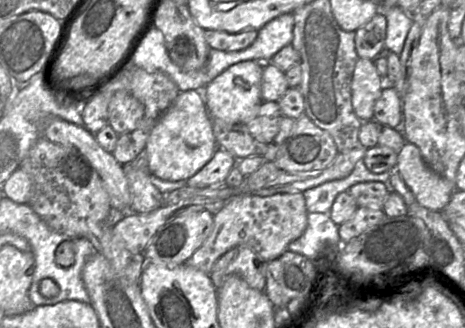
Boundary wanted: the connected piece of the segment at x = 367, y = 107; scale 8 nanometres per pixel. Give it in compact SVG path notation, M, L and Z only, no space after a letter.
M357 60L351 84L352 105L362 122L374 120L374 105L385 85L385 79L378 73L373 60Z

